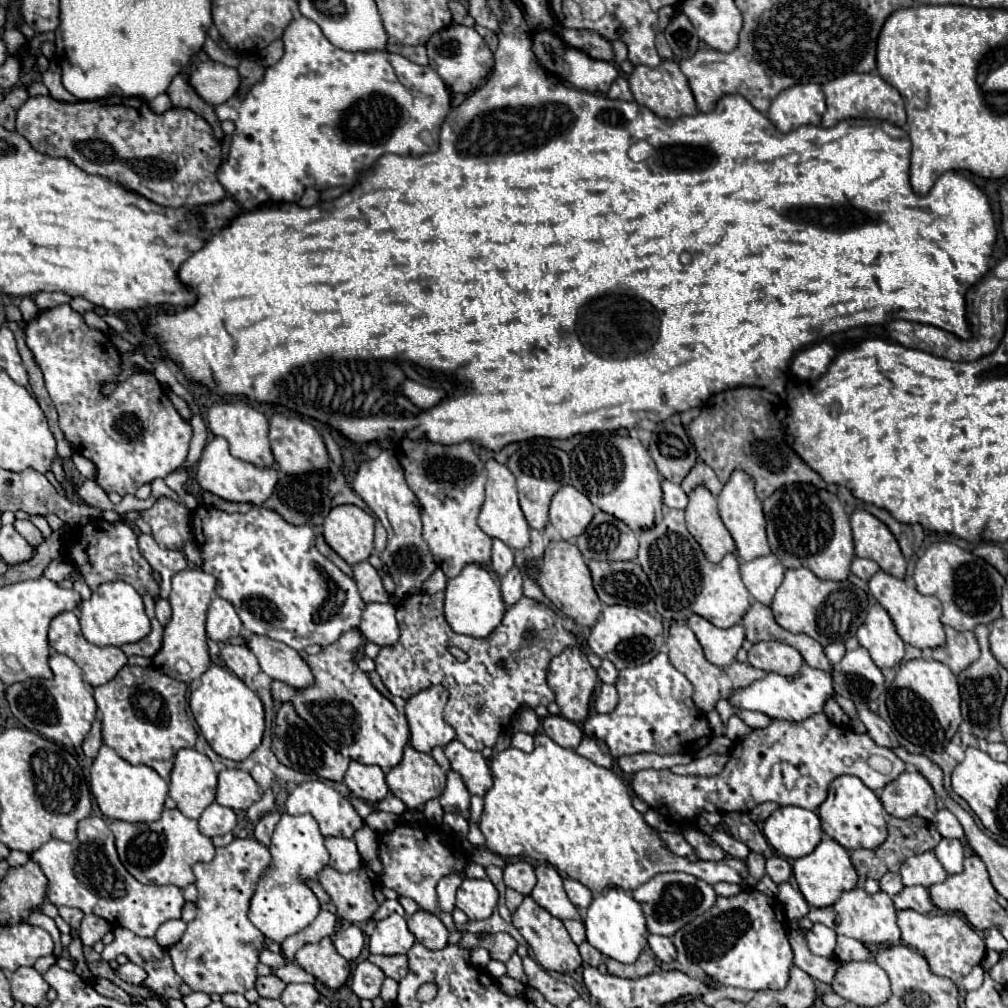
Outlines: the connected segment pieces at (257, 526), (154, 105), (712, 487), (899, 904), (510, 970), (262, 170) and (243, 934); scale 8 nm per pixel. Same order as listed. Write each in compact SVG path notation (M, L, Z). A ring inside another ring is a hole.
M199 505L197 513L193 511L191 525L193 525L193 535L197 537L197 545L199 545L199 551L201 551L201 557L203 557L203 569L209 571L211 575L215 575L215 579L217 579L217 593L223 599L229 599L237 607L237 613L239 613L239 617L243 621L243 627L247 631L257 633L257 635L265 635L269 631L266 635L271 639L275 639L289 645L289 647L293 647L293 649L297 649L297 651L301 651L301 649L305 649L307 646L313 645L313 643L317 643L317 645L331 645L331 643L335 643L339 639L341 633L345 633L347 629L353 629L353 627L359 625L359 619L361 619L365 603L359 597L355 581L351 577L347 577L343 571L339 571L337 565L333 565L327 557L323 557L315 549L315 533L313 533L313 529L309 525L291 525L291 523L283 521L283 517L279 517L279 513L275 513L271 509L265 509L265 507L253 507L249 513L225 513L221 509L211 507L211 505Z
M163 93L163 95L155 97L153 101L149 101L149 107L153 109L153 113L165 113L167 109L171 109L171 101L169 101L169 97Z
M701 459L695 463L695 467L687 473L687 477L685 477L683 483L681 483L681 487L683 487L685 493L689 493L695 485L703 485L703 487L707 487L713 495L717 495L719 489L723 487L723 485L719 483L715 471L713 471L707 463L703 463Z
M905 887L901 893L893 897L897 909L913 909L917 913L931 913L933 901L925 887Z
M517 953L505 963L505 967L507 967L507 975L513 977L513 979L521 981L521 979L525 977L525 973L523 973L523 965L521 965L521 957L519 957Z
M299 17L299 19L293 19L285 33L283 33L283 45L285 45L285 53L283 57L265 69L265 75L259 83L255 83L247 95L243 97L243 101L233 95L231 99L227 99L225 103L217 105L215 107L215 113L219 117L219 121L233 121L235 123L235 131L233 131L233 137L231 137L231 149L229 149L229 159L227 159L227 165L221 165L217 175L219 175L219 181L221 185L235 197L235 201L243 207L243 209L253 209L257 207L257 203L267 203L267 201L299 201L303 191L307 187L315 187L317 191L325 191L327 187L353 187L353 181L357 181L367 169L371 169L379 157L383 155L423 155L423 153L431 153L437 149L437 141L439 141L439 129L441 129L441 123L443 119L447 117L449 109L451 109L451 93L447 91L447 87L443 85L441 77L427 65L417 65L417 63L411 63L409 59L397 55L397 53L387 53L387 51L359 51L359 53L349 53L349 51L343 51L343 49L337 49L335 45L331 45L325 35L321 33L319 25L311 19L305 19L305 17ZM427 131L427 135L431 137L431 143L425 143L421 133Z
M233 839L227 847L215 849L215 857L209 863L195 863L193 873L197 877L197 917L187 923L185 935L169 949L169 955L173 959L173 967L177 975L183 977L183 981L191 987L191 991L203 991L207 995L211 993L245 993L255 987L257 981L257 963L259 953L265 947L263 933L247 919L249 901L255 893L259 877L265 873L265 869L271 867L271 853L269 849L253 839Z

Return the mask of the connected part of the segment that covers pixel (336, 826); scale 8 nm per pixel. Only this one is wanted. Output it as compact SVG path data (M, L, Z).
M305 781L305 783L295 785L295 789L289 793L289 797L285 801L285 811L289 815L301 815L301 813L313 815L315 821L319 823L319 831L323 837L327 837L327 835L353 837L353 833L363 827L363 819L353 809L349 799L343 797L341 793L337 793L333 787L321 783L321 781Z

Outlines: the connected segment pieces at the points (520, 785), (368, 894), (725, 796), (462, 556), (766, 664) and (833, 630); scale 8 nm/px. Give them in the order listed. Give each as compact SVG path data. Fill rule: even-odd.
M545 733L535 735L535 747L531 753L515 747L497 753L491 761L491 775L493 787L483 797L485 805L479 817L479 829L485 835L487 849L501 857L529 857L545 861L595 893L609 887L633 891L663 871L683 871L709 885L719 881L741 883L749 875L745 861L729 855L723 861L695 861L695 865L691 865L691 861L683 861L683 857L667 853L667 847L659 841L657 833L631 805L627 785L613 770L595 765L593 761L581 757L575 749L559 747Z
M367 865L349 873L323 867L317 881L337 907L337 915L351 923L369 921L377 907L385 901L379 879L371 869L367 869Z
M825 713L807 717L805 721L779 721L773 719L765 729L753 729L743 741L739 741L727 765L721 773L711 777L697 775L675 775L669 769L647 769L633 775L633 791L655 811L659 811L667 821L693 823L693 817L713 811L729 813L749 809L773 801L777 805L795 805L803 809L817 811L817 807L827 799L829 785L839 775L857 775L869 789L881 791L887 783L897 779L905 771L905 763L887 747L879 747L867 733L859 735L847 727L839 727L827 719ZM871 755L885 755L893 763L889 775L877 773L867 765Z
M401 439L397 457L405 471L407 485L419 499L423 539L441 571L451 579L457 577L467 563L487 565L491 561L491 537L477 525L477 515L485 499L487 471L473 443L437 445L427 439Z
M759 641L755 643L747 659L753 667L763 669L763 671L775 671L783 675L791 675L799 671L799 665L803 665L803 657L797 649L793 649L787 643L779 641Z
M799 567L785 571L785 579L773 597L771 609L775 613L775 621L783 629L791 633L805 633L821 645L829 645L845 643L857 633L863 617L867 615L869 599L865 591L849 581L823 581L811 569Z

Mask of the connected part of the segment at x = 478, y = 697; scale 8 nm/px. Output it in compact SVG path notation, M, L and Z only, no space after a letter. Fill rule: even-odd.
M419 591L397 605L401 637L397 645L381 649L375 657L377 673L385 687L403 699L409 699L431 685L447 687L449 701L445 705L445 721L455 729L457 739L467 749L481 751L483 747L495 745L499 733L509 727L509 719L521 707L547 707L555 701L555 695L549 695L543 663L549 663L563 649L573 647L575 635L565 631L563 617L557 611L529 597L521 597L515 605L507 607L501 625L489 637L475 639L457 635L445 621L443 601L443 591L435 595ZM453 649L461 649L467 659L457 661L451 653ZM479 709L481 715L475 715Z

